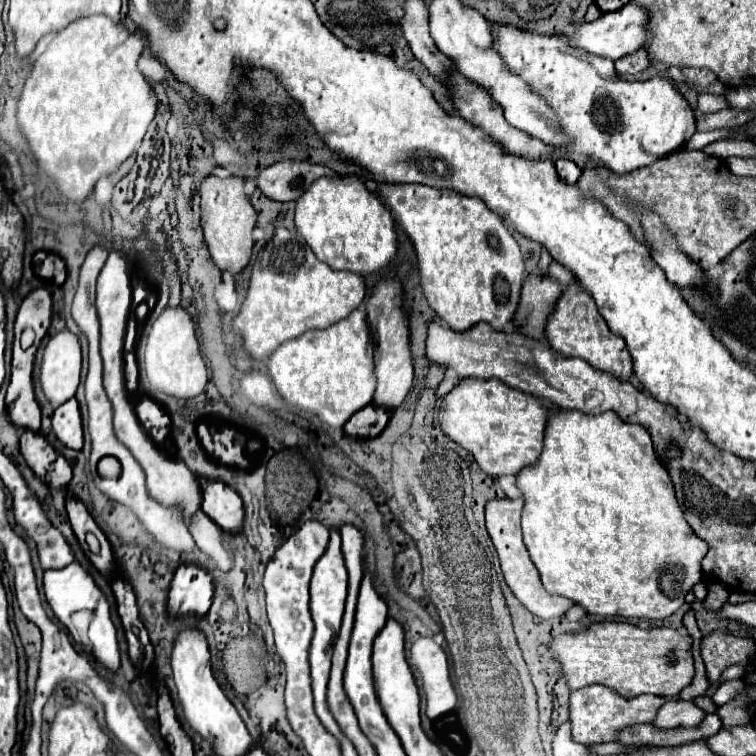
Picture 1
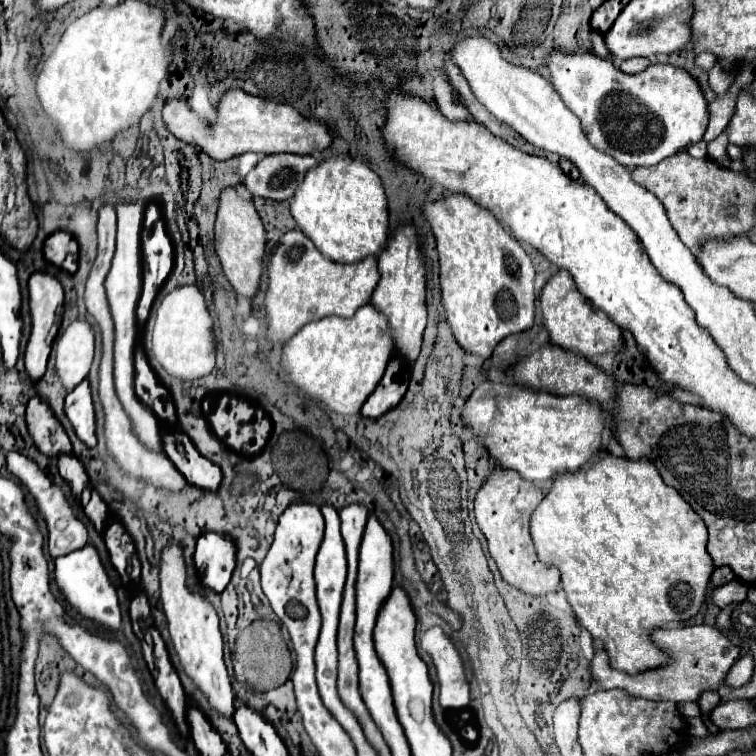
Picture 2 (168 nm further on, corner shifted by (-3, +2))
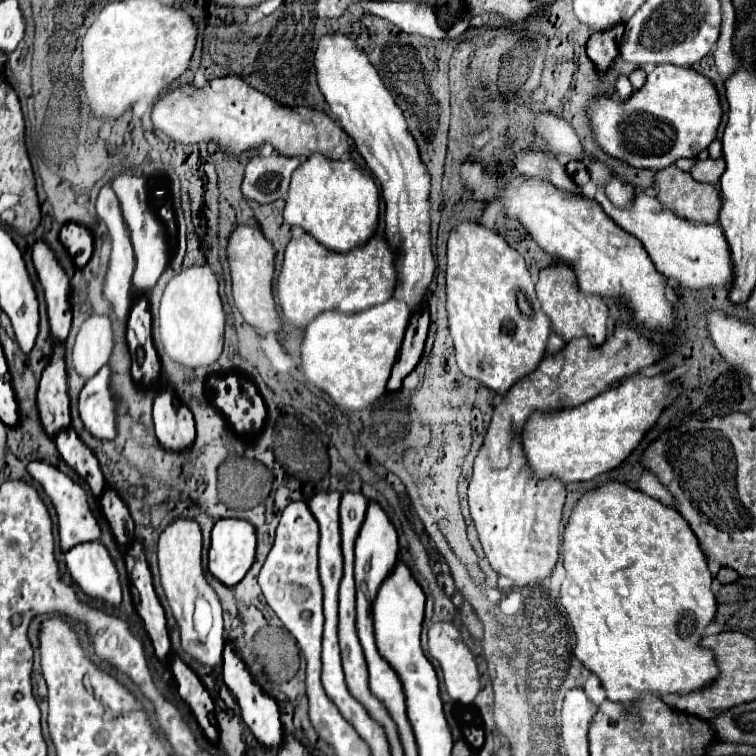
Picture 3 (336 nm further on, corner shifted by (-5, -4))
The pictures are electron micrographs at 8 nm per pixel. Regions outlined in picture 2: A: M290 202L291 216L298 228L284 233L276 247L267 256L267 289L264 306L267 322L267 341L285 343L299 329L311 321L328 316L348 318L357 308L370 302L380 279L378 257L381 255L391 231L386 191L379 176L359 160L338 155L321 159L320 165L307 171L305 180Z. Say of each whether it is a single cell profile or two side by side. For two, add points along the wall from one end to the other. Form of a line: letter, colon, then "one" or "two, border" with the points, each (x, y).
A: two, border (298, 227), (314, 246), (330, 260), (350, 263), (369, 256), (377, 258)

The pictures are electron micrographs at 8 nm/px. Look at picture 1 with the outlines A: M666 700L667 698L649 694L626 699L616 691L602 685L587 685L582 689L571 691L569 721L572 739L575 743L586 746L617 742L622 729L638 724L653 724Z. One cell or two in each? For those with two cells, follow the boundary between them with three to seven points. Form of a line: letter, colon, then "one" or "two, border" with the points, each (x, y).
A: one

